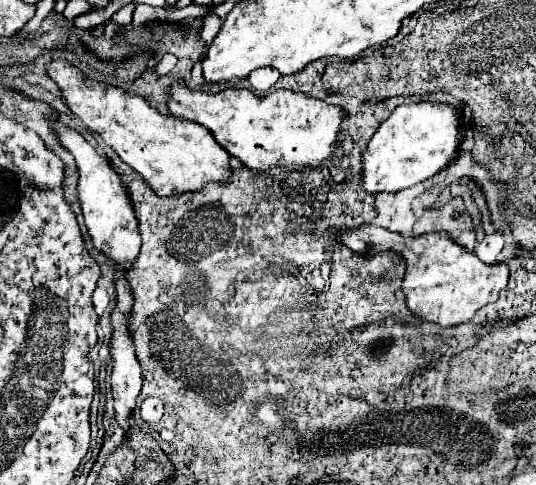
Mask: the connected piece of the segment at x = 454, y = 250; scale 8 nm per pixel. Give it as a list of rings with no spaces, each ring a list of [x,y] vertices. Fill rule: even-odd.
[[[362,224],[360,228],[340,230],[336,234],[340,244],[348,246],[354,252],[366,250],[366,242],[372,242],[376,250],[392,248],[408,260],[408,282],[402,284],[406,294],[406,304],[412,314],[418,314],[424,320],[436,322],[440,326],[454,326],[468,322],[482,306],[496,302],[498,292],[508,284],[508,264],[486,264],[474,252],[460,246],[448,234],[424,234],[424,236],[400,236],[386,228],[376,228]]]

